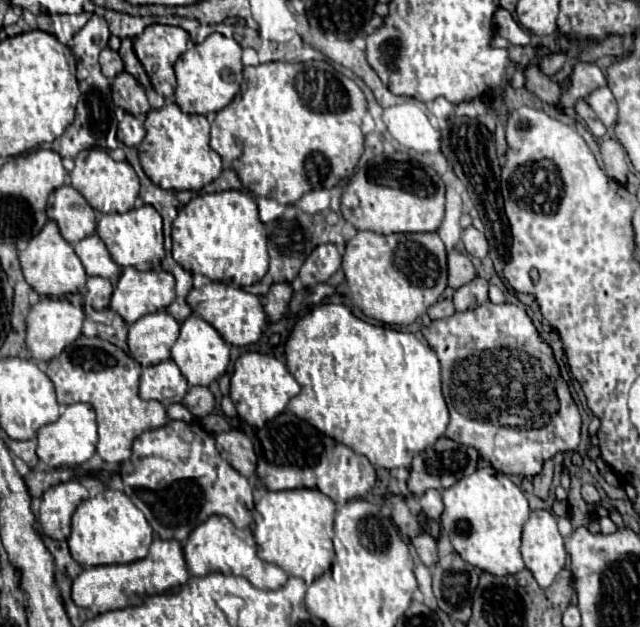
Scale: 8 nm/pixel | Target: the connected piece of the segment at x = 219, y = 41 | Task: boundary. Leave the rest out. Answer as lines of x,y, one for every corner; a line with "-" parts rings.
221,33
209,35
203,43
187,49
175,63
177,87
175,87
175,103
183,113
217,113
231,103
241,85
241,45
235,39
227,39

